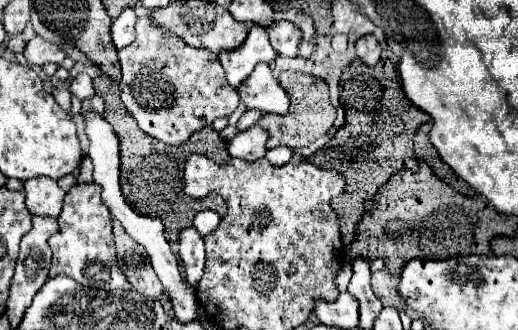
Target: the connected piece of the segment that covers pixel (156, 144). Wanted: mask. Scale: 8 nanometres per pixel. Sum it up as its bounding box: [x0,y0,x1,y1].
[94,75,226,243]

